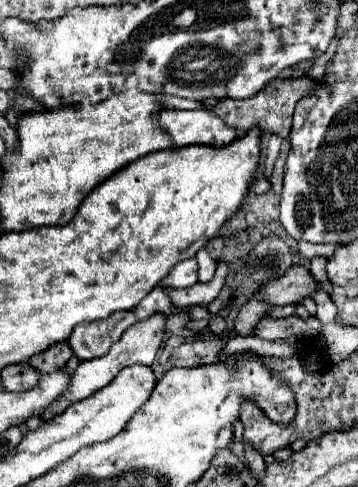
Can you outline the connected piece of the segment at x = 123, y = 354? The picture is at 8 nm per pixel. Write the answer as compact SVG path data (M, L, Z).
M153 316L153 320L145 320L145 324L133 324L133 328L129 328L129 332L125 332L125 336L121 336L121 340L117 340L117 344L113 344L113 348L101 356L101 358L93 358L93 360L85 360L79 364L79 368L73 372L71 376L71 382L67 386L67 390L57 396L43 412L41 412L41 420L49 420L61 412L65 412L71 404L91 396L93 392L101 390L103 386L107 386L121 368L125 368L127 364L147 364L151 366L157 358L157 350L159 350L159 344L161 344L161 336L163 336L163 326L165 326L165 320L161 320L161 316Z

